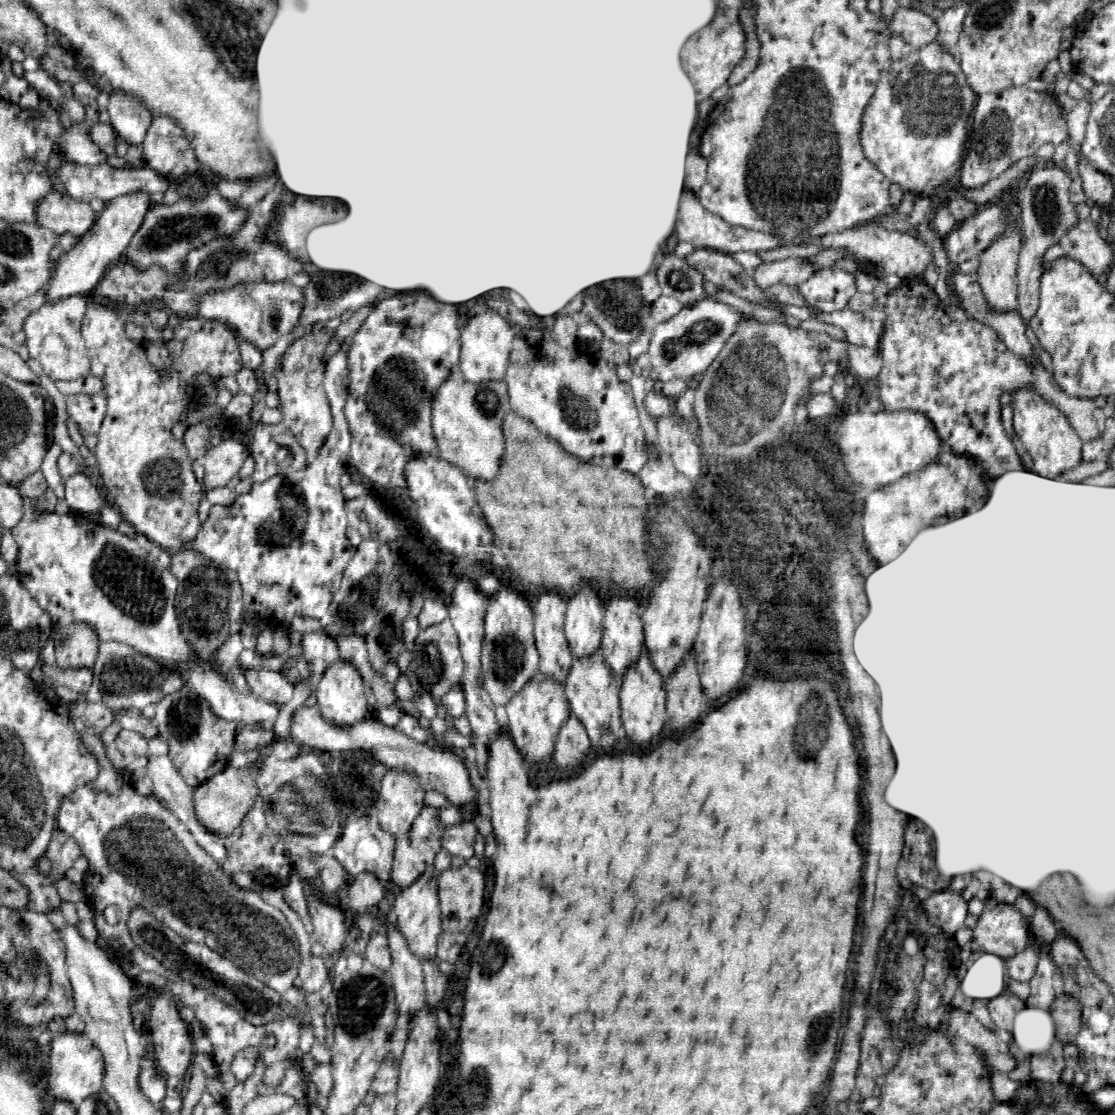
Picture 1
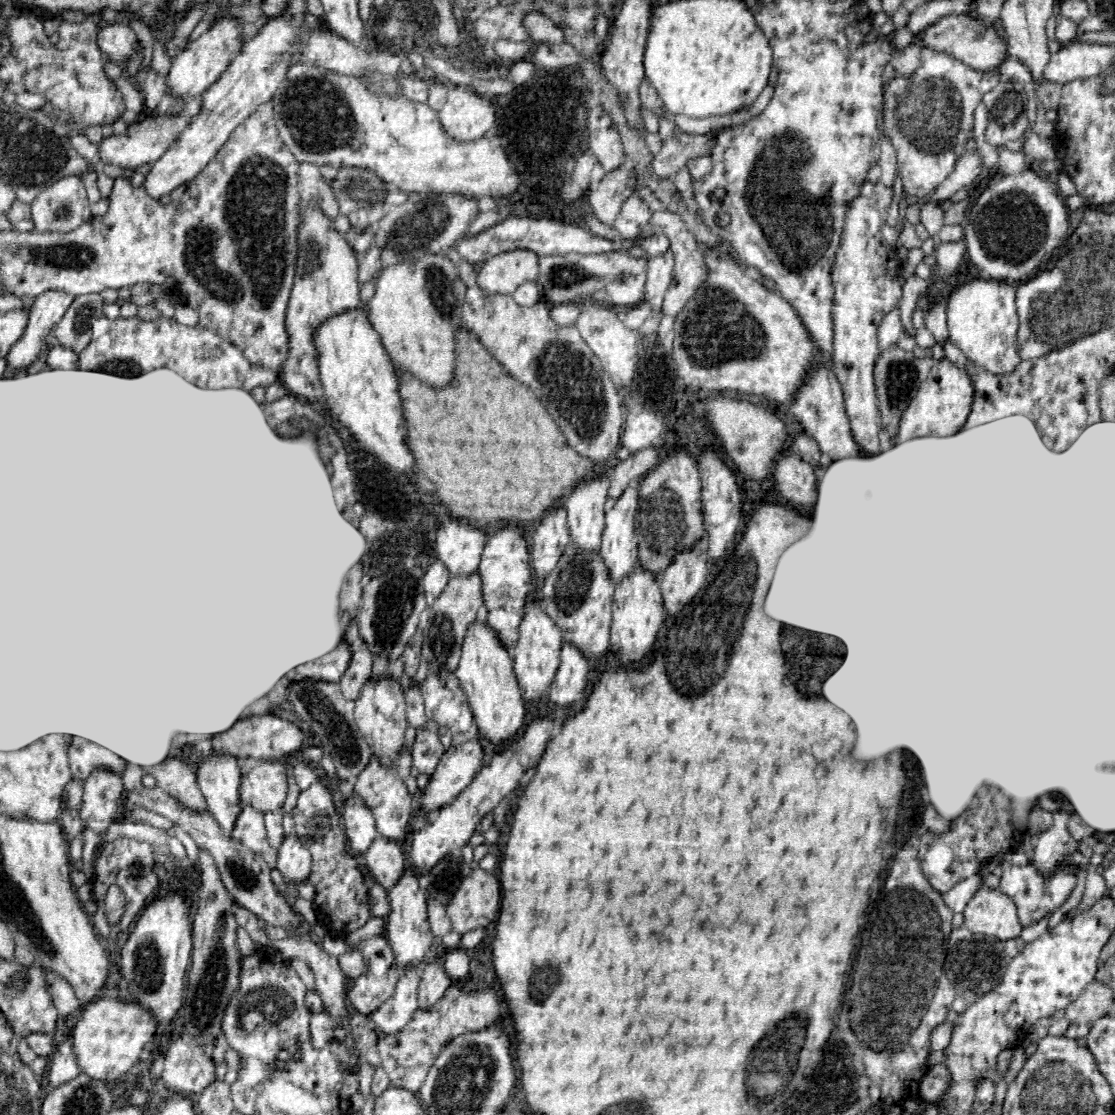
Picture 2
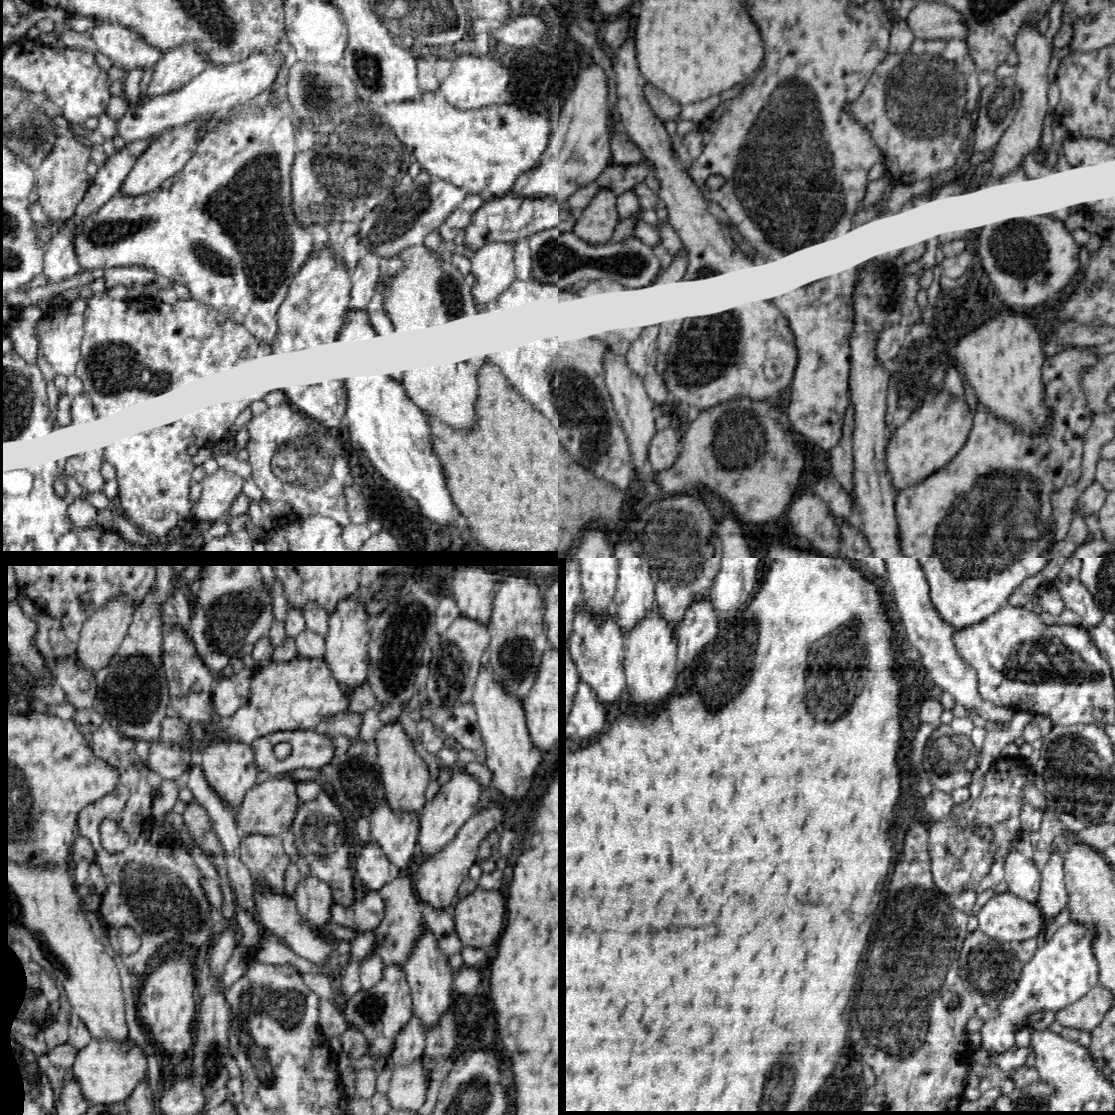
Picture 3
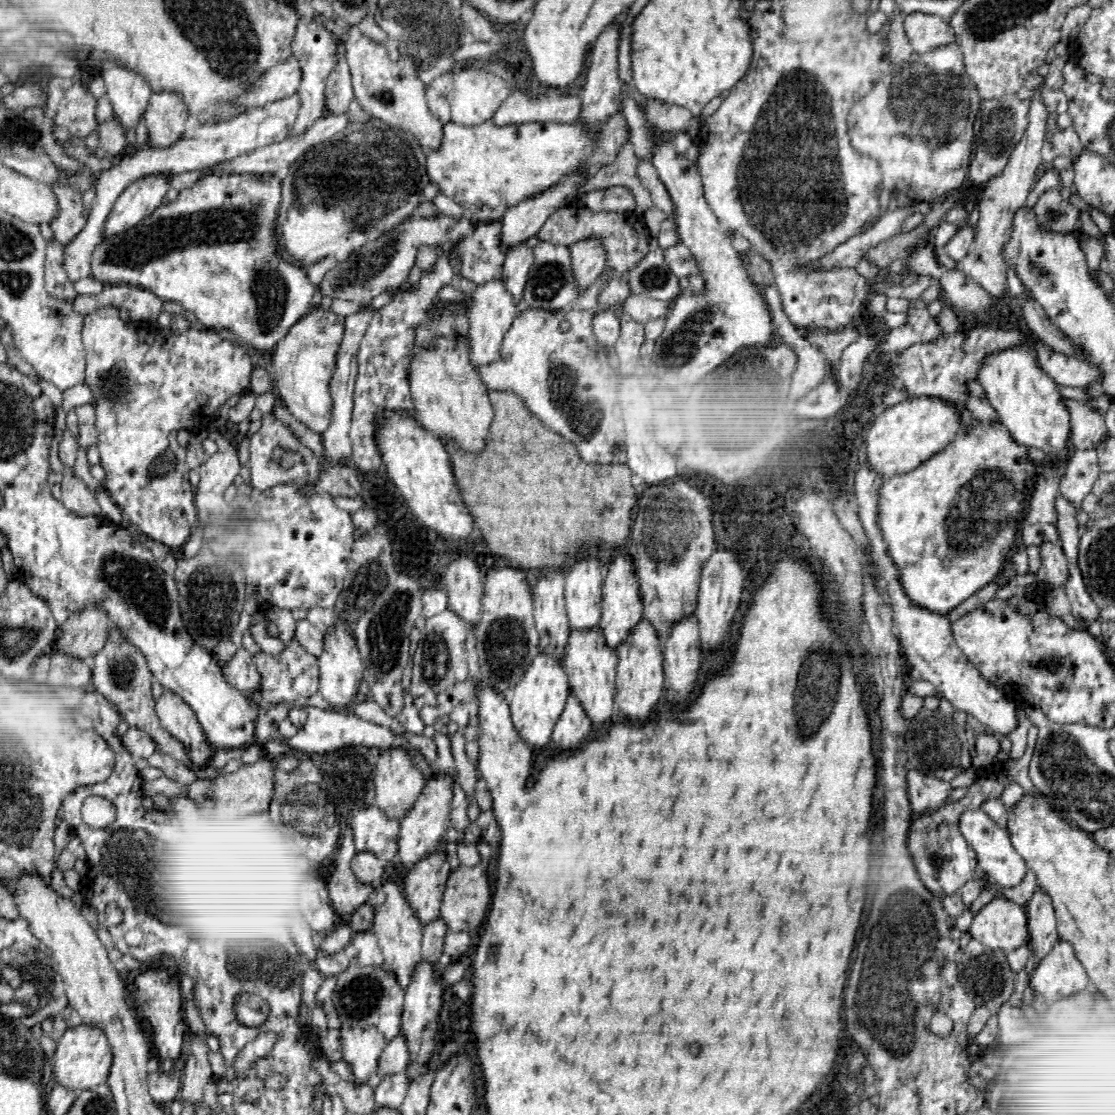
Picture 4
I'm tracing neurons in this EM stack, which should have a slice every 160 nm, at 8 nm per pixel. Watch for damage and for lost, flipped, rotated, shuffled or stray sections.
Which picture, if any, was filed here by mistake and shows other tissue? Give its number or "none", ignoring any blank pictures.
none

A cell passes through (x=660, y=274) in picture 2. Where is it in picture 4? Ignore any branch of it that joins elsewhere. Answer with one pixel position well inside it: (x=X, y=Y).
(x=626, y=354)

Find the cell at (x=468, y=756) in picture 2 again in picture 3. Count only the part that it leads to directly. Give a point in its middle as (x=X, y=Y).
(x=439, y=823)

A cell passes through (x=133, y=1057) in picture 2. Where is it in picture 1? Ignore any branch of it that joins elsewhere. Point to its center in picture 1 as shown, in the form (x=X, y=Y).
(x=75, y=1064)

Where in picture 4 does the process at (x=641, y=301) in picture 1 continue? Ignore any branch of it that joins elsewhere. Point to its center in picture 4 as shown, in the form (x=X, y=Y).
(x=622, y=234)

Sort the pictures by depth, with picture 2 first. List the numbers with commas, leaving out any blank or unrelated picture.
2, 3, 4, 1

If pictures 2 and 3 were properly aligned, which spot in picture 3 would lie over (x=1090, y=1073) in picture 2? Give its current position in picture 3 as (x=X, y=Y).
(x=1099, y=1071)

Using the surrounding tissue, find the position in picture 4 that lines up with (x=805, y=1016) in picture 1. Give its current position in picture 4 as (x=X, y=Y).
(x=805, y=1016)

